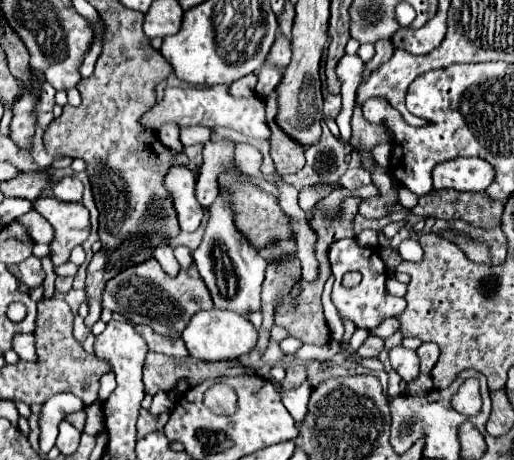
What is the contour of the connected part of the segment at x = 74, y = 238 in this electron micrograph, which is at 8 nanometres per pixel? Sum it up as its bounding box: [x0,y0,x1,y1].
[35,197,89,265]

